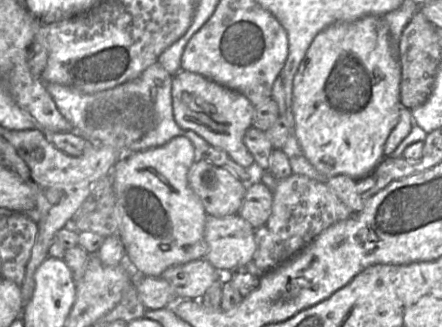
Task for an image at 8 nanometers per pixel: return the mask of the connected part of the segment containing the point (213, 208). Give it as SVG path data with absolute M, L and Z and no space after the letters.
M201 159L191 165L187 180L190 188L201 200L207 215L224 217L238 214L248 184L241 182L230 171Z

